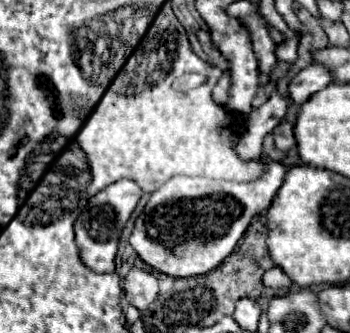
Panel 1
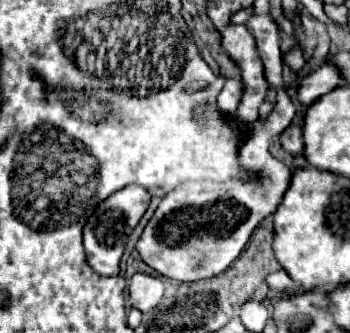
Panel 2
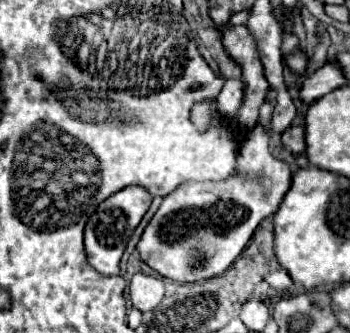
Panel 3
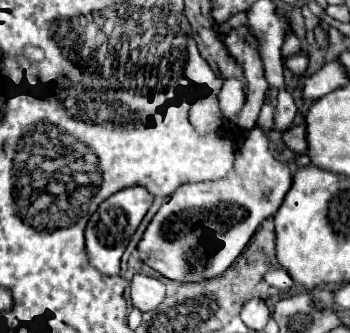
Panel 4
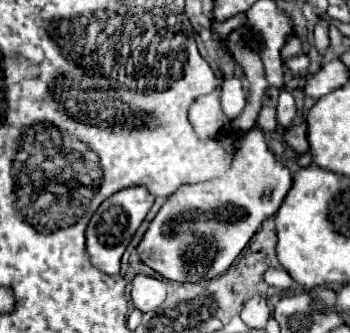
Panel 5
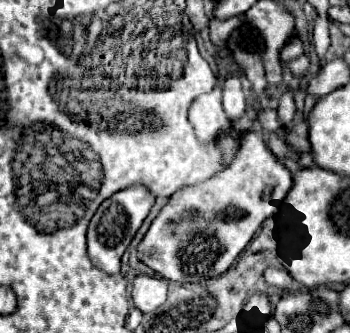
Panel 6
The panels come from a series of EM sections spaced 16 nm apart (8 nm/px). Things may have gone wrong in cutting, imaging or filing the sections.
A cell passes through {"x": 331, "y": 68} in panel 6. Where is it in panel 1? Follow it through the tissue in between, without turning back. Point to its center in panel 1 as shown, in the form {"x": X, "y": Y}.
{"x": 315, "y": 78}

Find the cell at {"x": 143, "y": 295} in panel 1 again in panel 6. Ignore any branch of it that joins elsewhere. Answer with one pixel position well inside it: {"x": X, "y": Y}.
{"x": 149, "y": 293}

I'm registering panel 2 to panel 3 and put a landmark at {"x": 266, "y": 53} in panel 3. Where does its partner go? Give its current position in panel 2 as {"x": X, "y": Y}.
{"x": 266, "y": 53}

